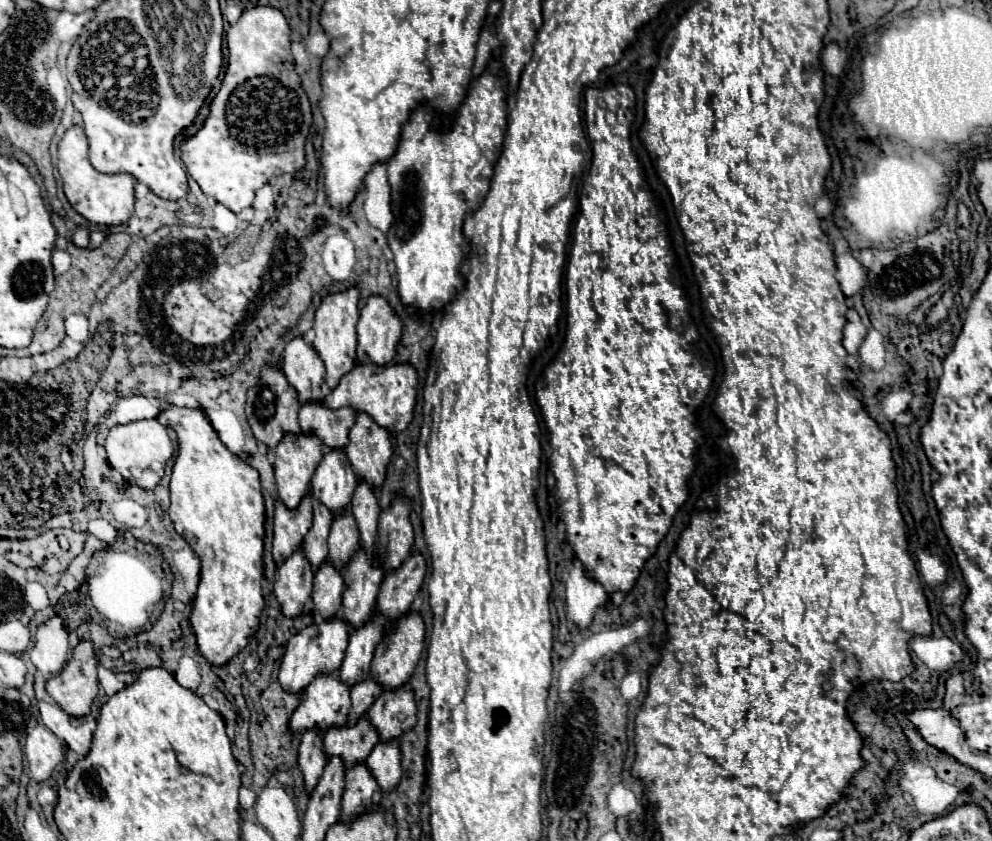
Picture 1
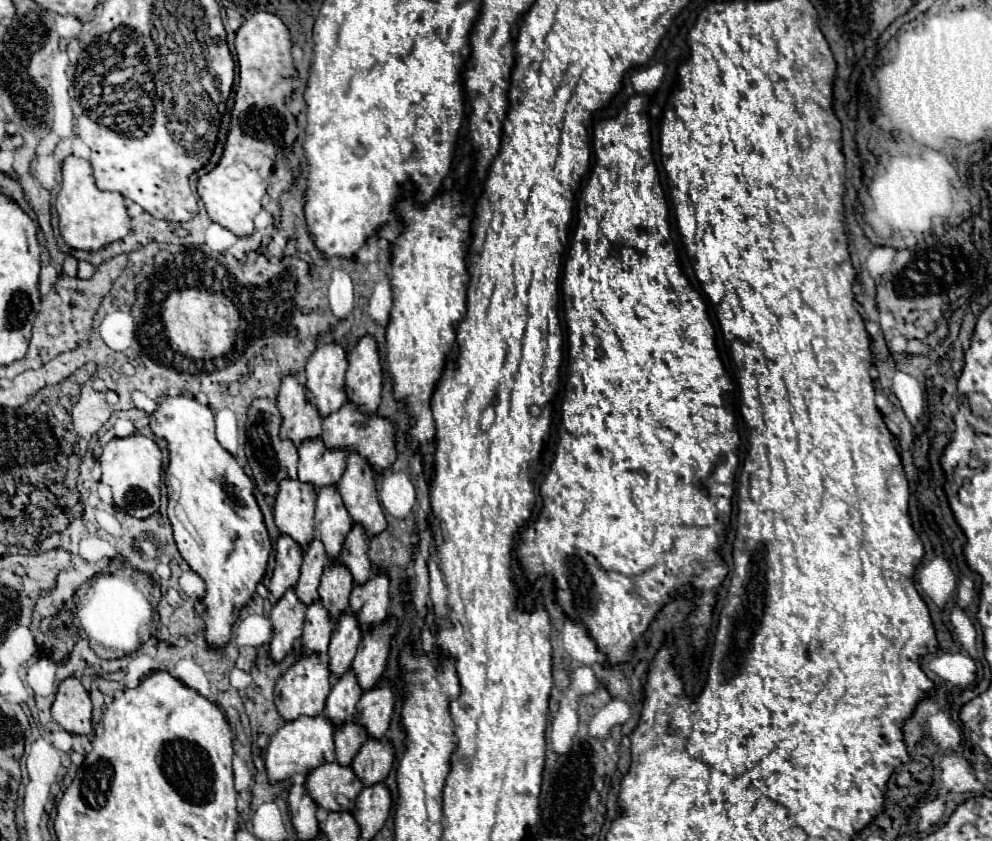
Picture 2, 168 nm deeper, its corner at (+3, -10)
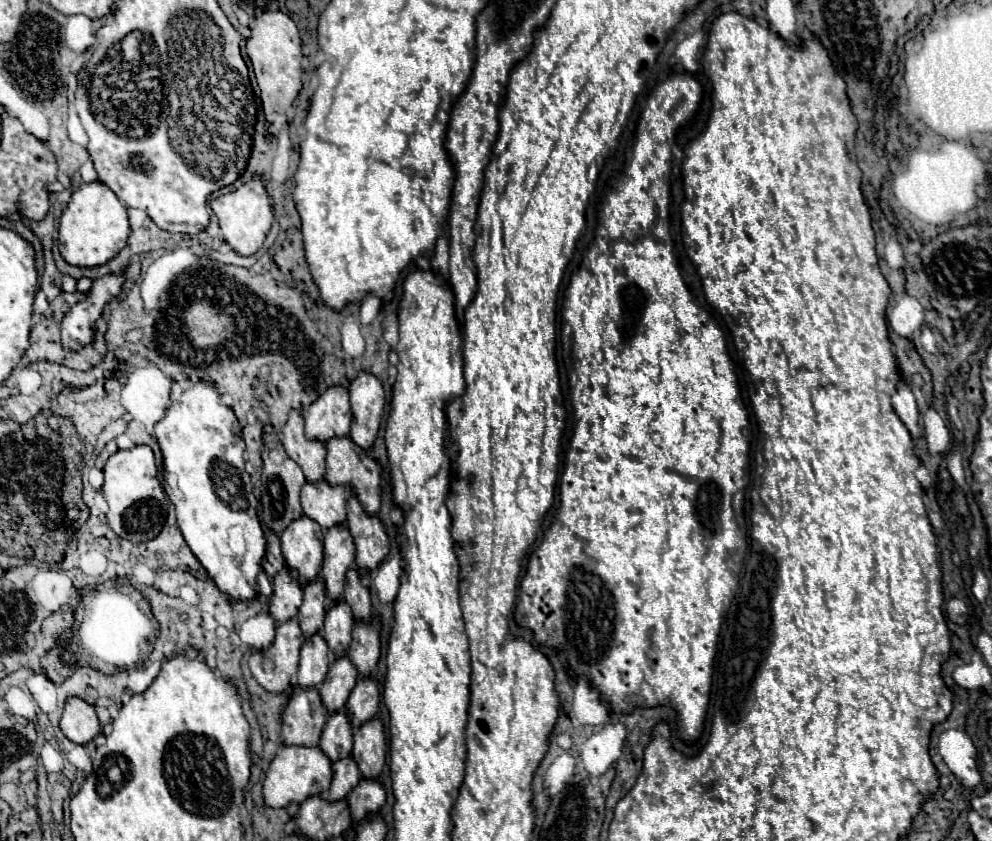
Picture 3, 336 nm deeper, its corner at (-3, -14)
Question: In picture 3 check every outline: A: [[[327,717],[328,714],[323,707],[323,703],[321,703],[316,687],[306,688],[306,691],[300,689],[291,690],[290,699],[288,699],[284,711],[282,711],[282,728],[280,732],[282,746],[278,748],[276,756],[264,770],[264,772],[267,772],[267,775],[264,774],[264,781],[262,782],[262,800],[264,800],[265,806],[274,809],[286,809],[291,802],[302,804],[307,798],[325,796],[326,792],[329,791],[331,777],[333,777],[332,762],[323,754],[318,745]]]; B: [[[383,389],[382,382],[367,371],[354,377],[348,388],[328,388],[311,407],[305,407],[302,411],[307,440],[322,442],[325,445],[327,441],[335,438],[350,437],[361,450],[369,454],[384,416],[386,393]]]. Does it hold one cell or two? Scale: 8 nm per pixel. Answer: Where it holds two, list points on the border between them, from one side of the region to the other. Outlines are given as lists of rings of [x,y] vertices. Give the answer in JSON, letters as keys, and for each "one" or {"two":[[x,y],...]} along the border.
{"A":{"two":[[282,745],[300,745],[317,745]]},"B":{"two":[[347,388],[351,412],[349,436]]}}

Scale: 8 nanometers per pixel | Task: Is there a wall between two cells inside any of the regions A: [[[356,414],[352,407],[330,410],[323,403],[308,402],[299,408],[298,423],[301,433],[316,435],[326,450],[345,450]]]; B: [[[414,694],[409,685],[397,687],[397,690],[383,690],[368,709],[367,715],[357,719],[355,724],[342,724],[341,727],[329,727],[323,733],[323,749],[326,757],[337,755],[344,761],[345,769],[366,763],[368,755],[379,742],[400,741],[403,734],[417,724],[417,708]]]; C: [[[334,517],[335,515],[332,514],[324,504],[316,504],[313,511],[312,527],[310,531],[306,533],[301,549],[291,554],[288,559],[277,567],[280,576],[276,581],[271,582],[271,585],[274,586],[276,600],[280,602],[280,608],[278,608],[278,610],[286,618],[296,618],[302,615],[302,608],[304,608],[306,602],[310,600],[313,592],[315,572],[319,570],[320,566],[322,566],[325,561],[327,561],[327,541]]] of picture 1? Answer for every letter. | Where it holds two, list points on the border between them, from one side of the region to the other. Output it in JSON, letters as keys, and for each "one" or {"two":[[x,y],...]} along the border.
{"A":"one","B":{"two":[[367,716],[371,725],[378,733],[379,741]]},"C":{"two":[[301,548],[310,568],[314,572]]}}

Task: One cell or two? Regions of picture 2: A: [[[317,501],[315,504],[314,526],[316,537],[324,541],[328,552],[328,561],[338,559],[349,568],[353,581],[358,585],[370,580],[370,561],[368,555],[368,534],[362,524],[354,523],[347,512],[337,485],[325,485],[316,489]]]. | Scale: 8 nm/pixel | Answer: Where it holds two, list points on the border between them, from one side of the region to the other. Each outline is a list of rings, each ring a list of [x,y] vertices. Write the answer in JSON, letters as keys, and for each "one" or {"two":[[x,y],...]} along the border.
{"A":{"two":[[354,523],[348,529],[342,541],[338,558]]}}

